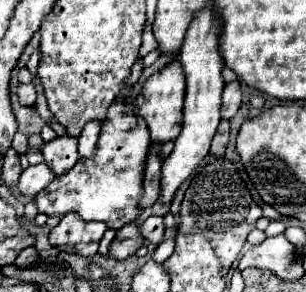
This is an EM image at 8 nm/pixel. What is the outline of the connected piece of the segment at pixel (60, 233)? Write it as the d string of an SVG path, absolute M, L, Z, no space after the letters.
M72 211L70 215L64 215L60 223L50 231L50 243L60 251L76 253L90 259L96 255L98 243L106 229L106 223L86 223Z

